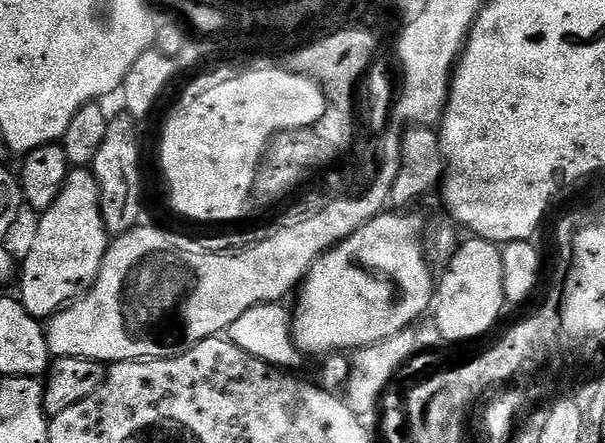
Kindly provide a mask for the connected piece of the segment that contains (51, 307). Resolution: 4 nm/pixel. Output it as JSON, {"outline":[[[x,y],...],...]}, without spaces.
{"outline":[[[86,167],[73,168],[52,207],[41,210],[34,238],[26,258],[20,261],[22,294],[20,300],[28,315],[49,319],[75,302],[94,286],[108,248],[108,234],[102,222],[100,191],[93,172]]]}

